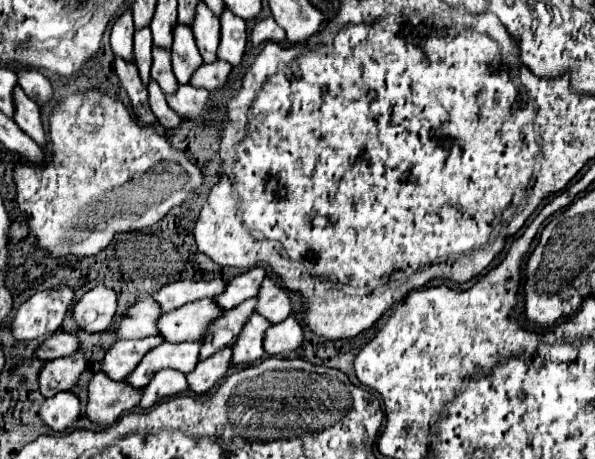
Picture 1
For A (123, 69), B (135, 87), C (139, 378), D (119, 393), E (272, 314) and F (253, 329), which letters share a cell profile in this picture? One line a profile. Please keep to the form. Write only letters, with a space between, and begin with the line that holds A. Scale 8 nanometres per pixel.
A B
C
D
E
F

